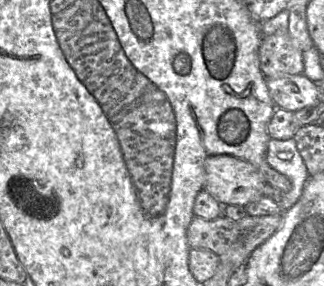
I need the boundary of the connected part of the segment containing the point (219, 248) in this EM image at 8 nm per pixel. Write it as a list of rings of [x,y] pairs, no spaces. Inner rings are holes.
[[[283,213],[264,216],[251,216],[232,220],[223,214],[215,219],[207,220],[194,216],[187,228],[187,240],[191,248],[209,249],[218,256],[220,255],[240,255],[243,263],[252,252],[273,235],[283,223]]]

